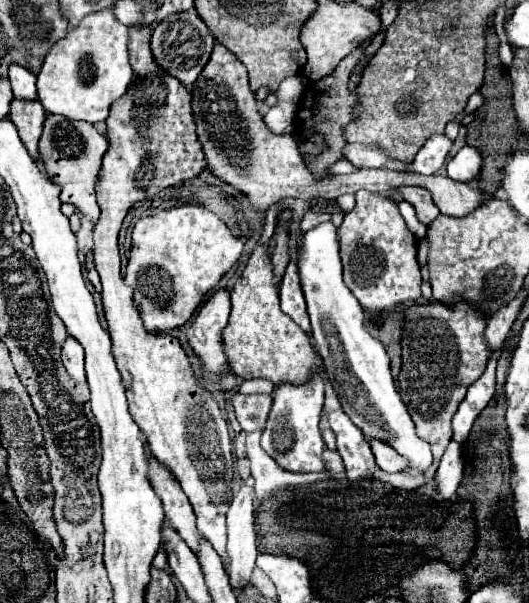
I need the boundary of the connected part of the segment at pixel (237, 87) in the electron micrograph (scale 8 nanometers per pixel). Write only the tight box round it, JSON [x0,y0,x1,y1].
[192,44,496,218]

